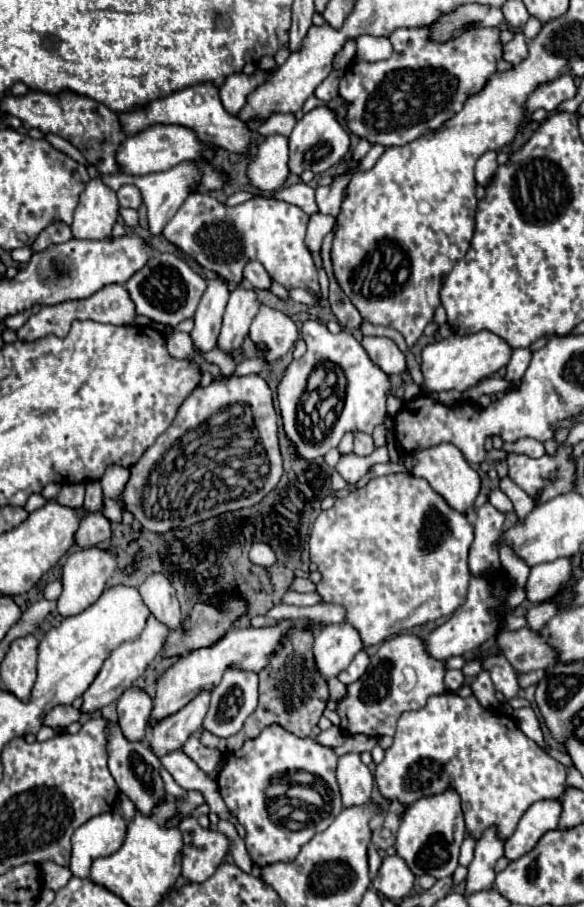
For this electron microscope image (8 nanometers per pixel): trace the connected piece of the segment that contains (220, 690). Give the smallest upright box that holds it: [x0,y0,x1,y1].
[203,667,257,737]

